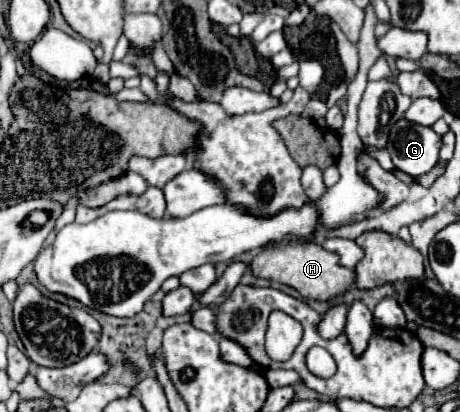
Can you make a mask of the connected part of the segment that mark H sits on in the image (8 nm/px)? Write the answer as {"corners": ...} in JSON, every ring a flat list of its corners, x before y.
{"corners":[[297,243,297,245,275,245,265,247,253,261,251,271,255,277,281,281,293,289,297,289,305,299,315,301,329,301,333,297,343,295,351,283,355,283,355,271,339,265,337,255,325,251,319,243]]}

